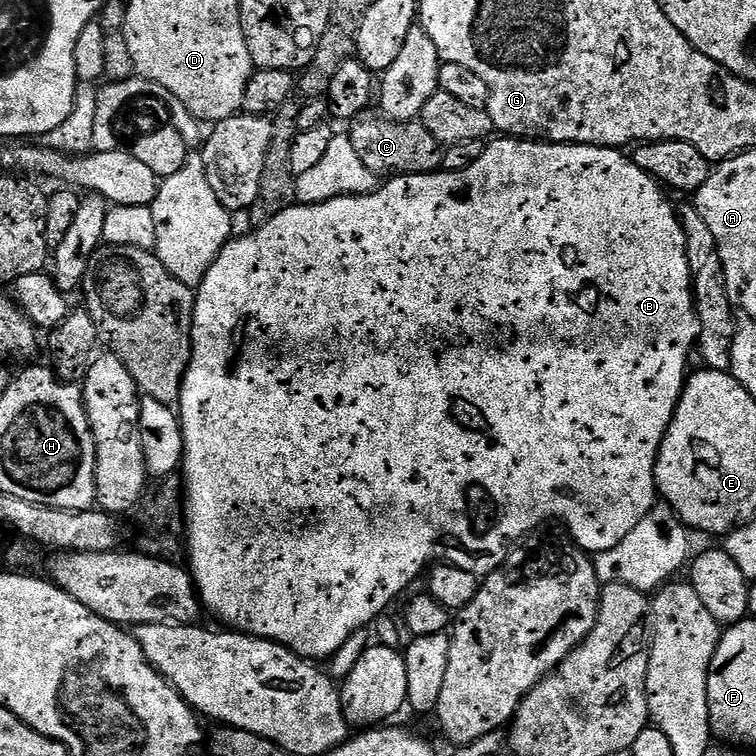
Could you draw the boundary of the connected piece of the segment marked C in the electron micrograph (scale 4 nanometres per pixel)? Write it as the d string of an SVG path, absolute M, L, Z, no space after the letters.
M375 115L357 119L350 129L354 150L358 150L358 158L362 158L362 162L366 162L370 170L384 178L401 174L421 176L427 172L435 172L443 165L445 146L430 134L424 124L390 120L383 115Z

